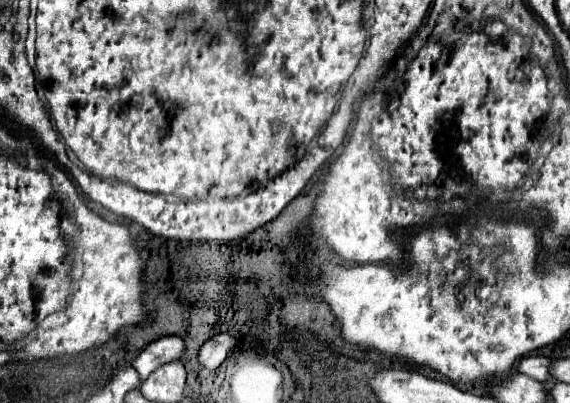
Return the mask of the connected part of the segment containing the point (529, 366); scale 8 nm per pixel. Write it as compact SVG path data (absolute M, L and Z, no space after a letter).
M526 356L526 358L522 358L518 370L522 374L526 374L526 376L530 374L530 378L546 382L546 380L552 380L550 366L552 366L552 358L546 358L546 356Z

